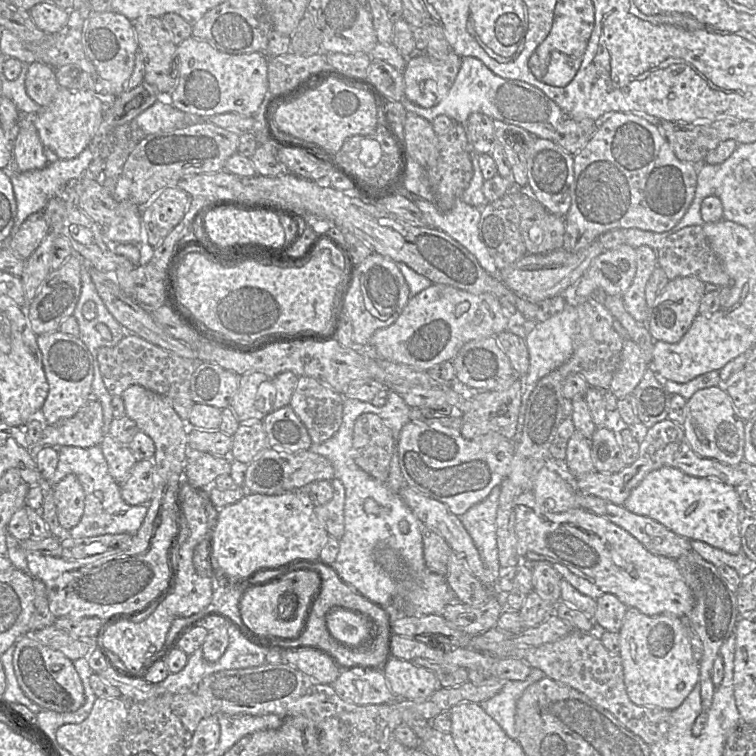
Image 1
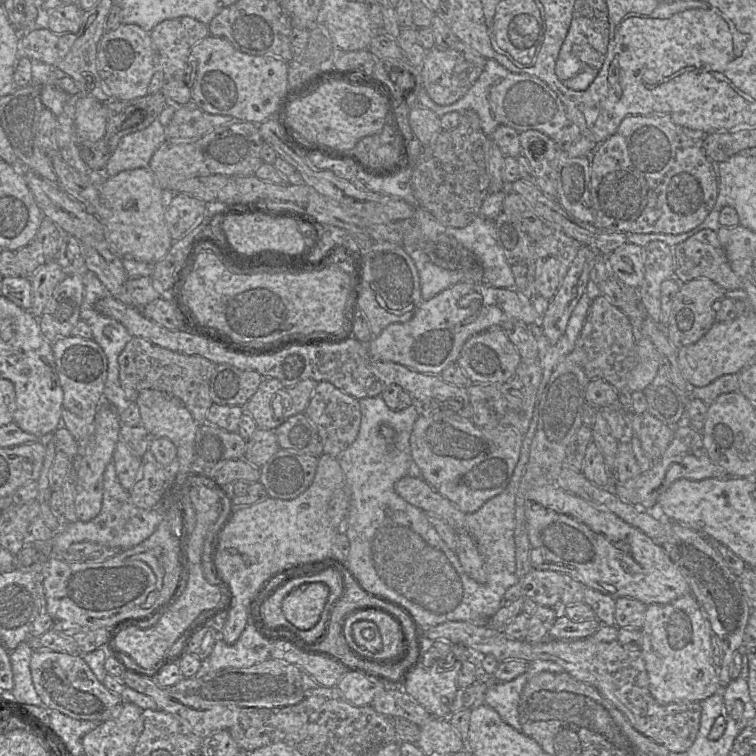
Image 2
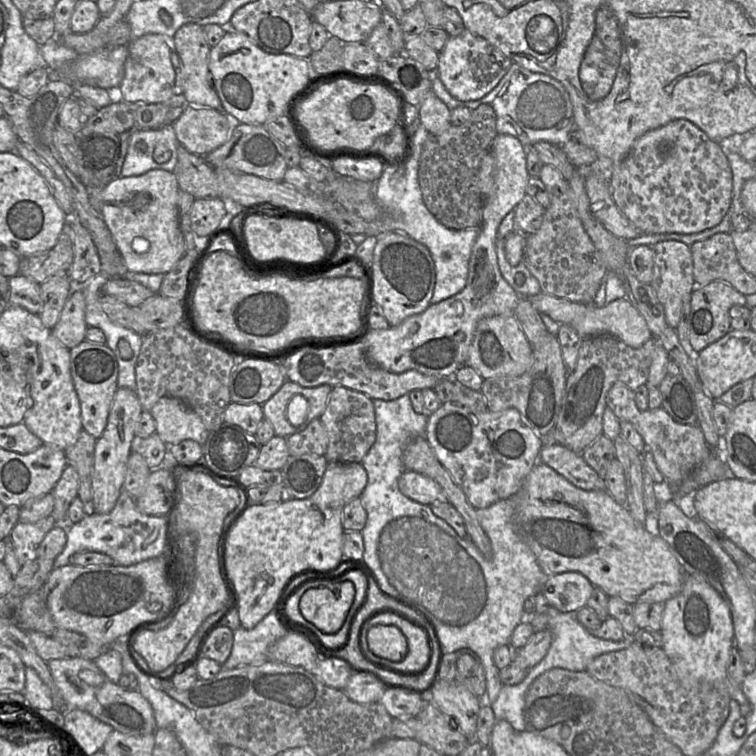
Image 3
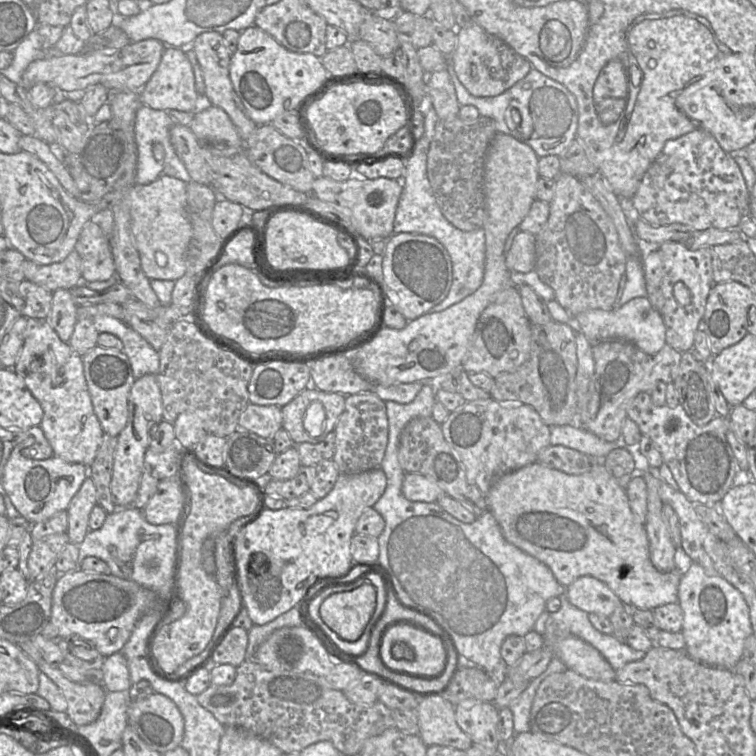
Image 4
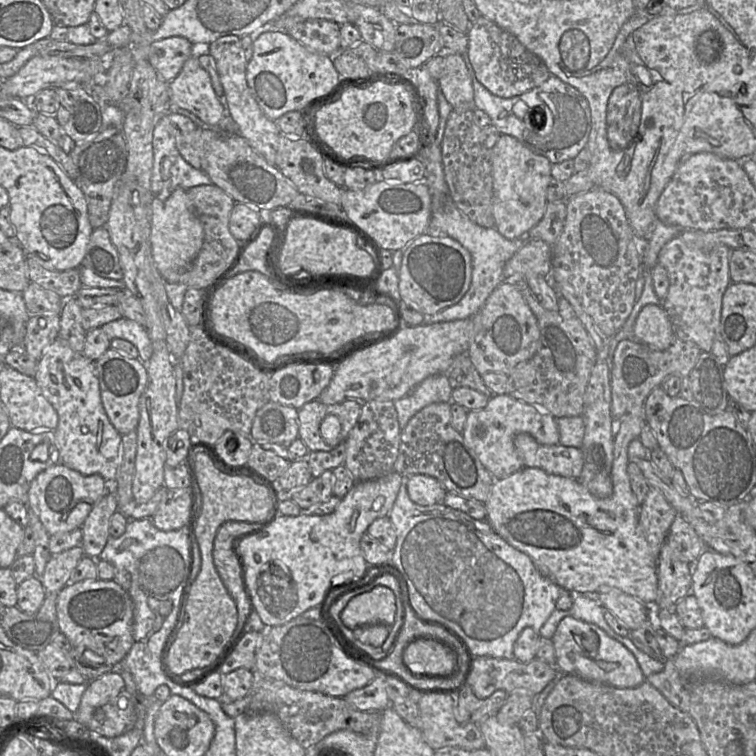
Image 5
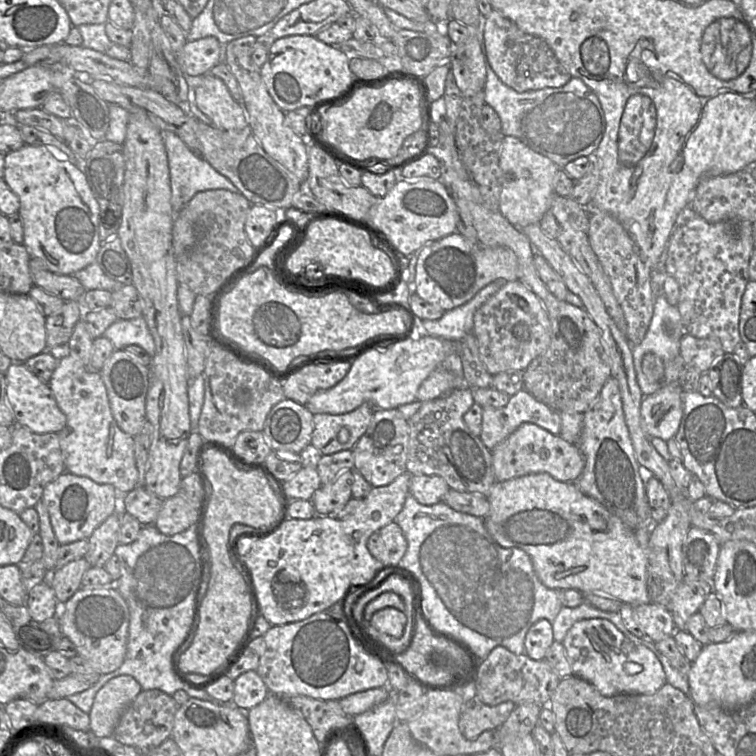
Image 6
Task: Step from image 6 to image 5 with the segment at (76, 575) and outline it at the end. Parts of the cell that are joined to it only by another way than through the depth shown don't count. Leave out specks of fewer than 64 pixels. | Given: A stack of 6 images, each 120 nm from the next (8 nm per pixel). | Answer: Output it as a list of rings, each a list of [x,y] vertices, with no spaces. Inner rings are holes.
[[[81,546],[52,555],[40,577],[46,593],[59,593],[70,583],[71,573],[85,556]]]

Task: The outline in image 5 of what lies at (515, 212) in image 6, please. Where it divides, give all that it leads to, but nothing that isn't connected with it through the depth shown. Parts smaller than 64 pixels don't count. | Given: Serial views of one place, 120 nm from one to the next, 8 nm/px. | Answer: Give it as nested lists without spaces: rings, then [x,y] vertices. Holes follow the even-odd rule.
[[[500,134],[491,152],[494,227],[507,239],[528,234],[543,217],[552,162],[534,153],[511,135]]]

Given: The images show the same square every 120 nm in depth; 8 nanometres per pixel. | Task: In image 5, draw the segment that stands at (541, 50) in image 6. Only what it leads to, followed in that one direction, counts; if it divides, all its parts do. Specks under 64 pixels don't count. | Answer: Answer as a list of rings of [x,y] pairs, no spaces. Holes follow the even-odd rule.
[[[481,16],[467,31],[467,57],[476,79],[492,94],[510,98],[543,84],[552,74],[545,63],[519,40],[494,22]]]

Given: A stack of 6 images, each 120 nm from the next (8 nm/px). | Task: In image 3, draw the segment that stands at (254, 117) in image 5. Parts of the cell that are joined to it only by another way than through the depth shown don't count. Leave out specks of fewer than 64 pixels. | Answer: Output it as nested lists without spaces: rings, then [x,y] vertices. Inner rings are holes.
[[[185,24],[172,38],[175,52],[181,61],[181,92],[186,102],[225,112],[209,70],[211,46],[202,26]]]

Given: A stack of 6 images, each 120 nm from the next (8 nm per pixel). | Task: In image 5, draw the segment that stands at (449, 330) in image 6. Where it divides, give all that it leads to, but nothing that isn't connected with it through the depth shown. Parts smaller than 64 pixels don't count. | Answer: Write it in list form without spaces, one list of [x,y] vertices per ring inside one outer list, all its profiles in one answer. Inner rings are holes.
[[[448,188],[448,194],[445,196],[437,196],[437,195],[432,195],[432,203],[431,203],[431,218],[430,218],[430,223],[429,223],[429,227],[428,230],[426,231],[426,233],[424,234],[429,234],[429,235],[438,235],[438,236],[449,236],[453,239],[455,239],[456,241],[458,241],[464,248],[466,248],[470,254],[471,254],[471,258],[472,258],[472,277],[471,277],[471,285],[468,289],[468,291],[466,292],[466,294],[462,297],[462,299],[450,306],[447,307],[445,309],[443,309],[442,311],[439,311],[438,313],[432,314],[432,315],[424,315],[424,321],[422,322],[422,324],[432,324],[432,323],[438,323],[438,322],[450,322],[450,321],[455,321],[455,320],[463,320],[463,319],[467,319],[467,318],[471,318],[473,317],[480,309],[481,307],[484,305],[485,301],[488,299],[488,297],[491,295],[491,293],[504,281],[506,282],[507,280],[504,279],[504,266],[506,264],[506,262],[525,244],[525,242],[529,239],[531,239],[528,235],[525,236],[521,236],[518,239],[507,239],[504,236],[502,236],[495,227],[491,227],[491,228],[485,228],[482,226],[479,226],[475,223],[473,223],[464,213],[462,213],[453,203],[452,199],[450,198],[449,195],[449,188]]]

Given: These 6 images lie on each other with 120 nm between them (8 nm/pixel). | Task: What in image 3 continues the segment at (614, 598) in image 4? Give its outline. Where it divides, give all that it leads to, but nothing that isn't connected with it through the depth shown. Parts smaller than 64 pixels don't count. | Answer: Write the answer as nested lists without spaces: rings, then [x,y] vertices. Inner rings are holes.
[[[579,572],[550,576],[541,589],[548,604],[561,612],[575,613],[586,607],[595,587]]]

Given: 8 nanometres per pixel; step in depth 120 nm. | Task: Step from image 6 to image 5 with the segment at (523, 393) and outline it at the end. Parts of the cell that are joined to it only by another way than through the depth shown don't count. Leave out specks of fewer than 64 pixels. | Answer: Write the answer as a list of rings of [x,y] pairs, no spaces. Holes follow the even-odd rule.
[[[493,395],[485,408],[469,411],[462,436],[491,475],[501,479],[524,467],[523,458],[514,445],[514,437],[519,433],[530,434],[542,445],[559,444],[559,431],[553,415],[509,395]]]

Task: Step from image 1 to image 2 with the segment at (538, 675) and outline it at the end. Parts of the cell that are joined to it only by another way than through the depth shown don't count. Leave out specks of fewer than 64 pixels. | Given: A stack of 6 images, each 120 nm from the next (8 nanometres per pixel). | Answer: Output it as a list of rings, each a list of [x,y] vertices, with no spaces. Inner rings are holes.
[[[540,660],[529,663],[527,671],[511,681],[494,682],[494,679],[491,679],[482,703],[493,708],[512,728],[521,731],[519,704],[522,691],[530,679],[544,671],[558,673],[563,670],[553,661]]]

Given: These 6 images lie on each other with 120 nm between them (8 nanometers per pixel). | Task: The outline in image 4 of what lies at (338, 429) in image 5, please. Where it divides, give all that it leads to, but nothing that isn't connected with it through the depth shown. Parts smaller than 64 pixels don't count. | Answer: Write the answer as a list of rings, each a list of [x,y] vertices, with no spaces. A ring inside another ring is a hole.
[[[312,384],[297,395],[291,402],[281,407],[282,429],[286,430],[294,445],[300,443],[319,443],[332,431],[339,416],[345,409],[346,396],[336,392],[322,392]]]

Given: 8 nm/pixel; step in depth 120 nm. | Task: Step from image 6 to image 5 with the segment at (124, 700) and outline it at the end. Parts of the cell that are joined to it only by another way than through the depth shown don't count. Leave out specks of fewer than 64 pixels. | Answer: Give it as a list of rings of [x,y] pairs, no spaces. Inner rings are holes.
[[[117,671],[104,673],[99,678],[90,681],[81,698],[80,706],[75,712],[75,719],[87,726],[94,712],[119,696],[124,689],[124,679]]]

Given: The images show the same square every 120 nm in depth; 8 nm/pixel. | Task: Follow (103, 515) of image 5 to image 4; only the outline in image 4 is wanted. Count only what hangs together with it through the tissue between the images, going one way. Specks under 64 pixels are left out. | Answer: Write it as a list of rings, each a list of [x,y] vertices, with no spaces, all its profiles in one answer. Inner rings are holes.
[[[88,476],[71,499],[66,510],[68,527],[66,534],[71,543],[79,545],[90,531],[88,522],[92,509],[97,505],[96,489]]]

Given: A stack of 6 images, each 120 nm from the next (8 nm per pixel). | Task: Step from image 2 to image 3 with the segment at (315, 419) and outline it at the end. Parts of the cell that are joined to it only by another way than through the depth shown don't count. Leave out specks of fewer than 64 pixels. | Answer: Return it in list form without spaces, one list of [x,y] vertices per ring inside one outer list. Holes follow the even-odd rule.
[[[334,386],[330,392],[327,406],[319,418],[328,435],[325,454],[328,462],[360,463],[376,440],[376,421],[373,400],[366,394]]]

